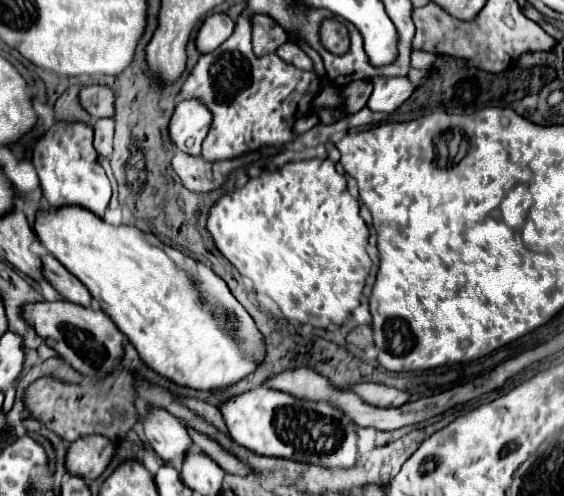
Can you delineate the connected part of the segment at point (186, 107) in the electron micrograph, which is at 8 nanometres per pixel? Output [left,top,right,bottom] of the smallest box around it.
[169,99,211,155]

